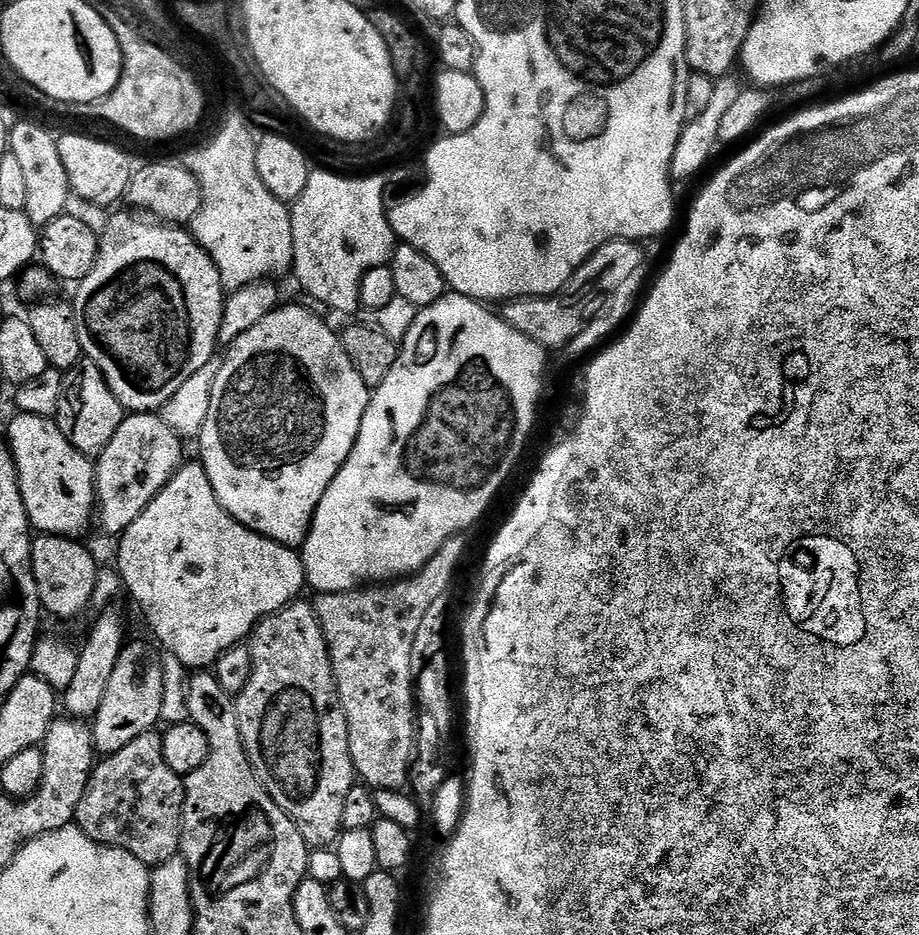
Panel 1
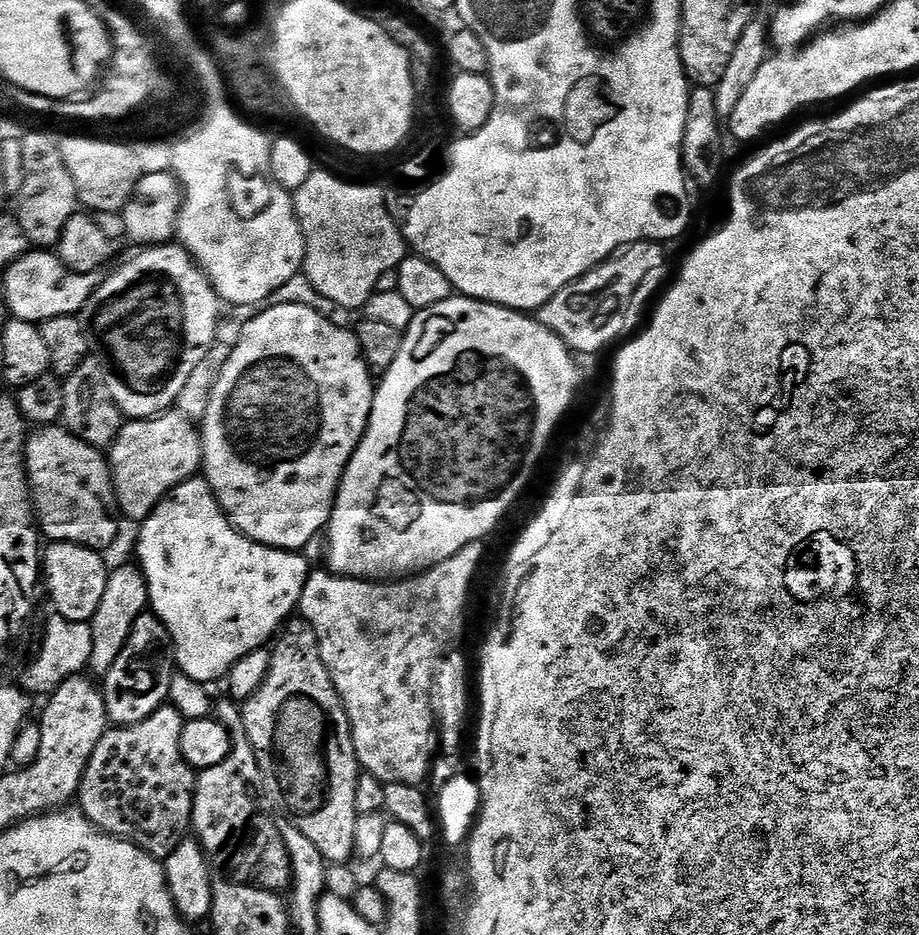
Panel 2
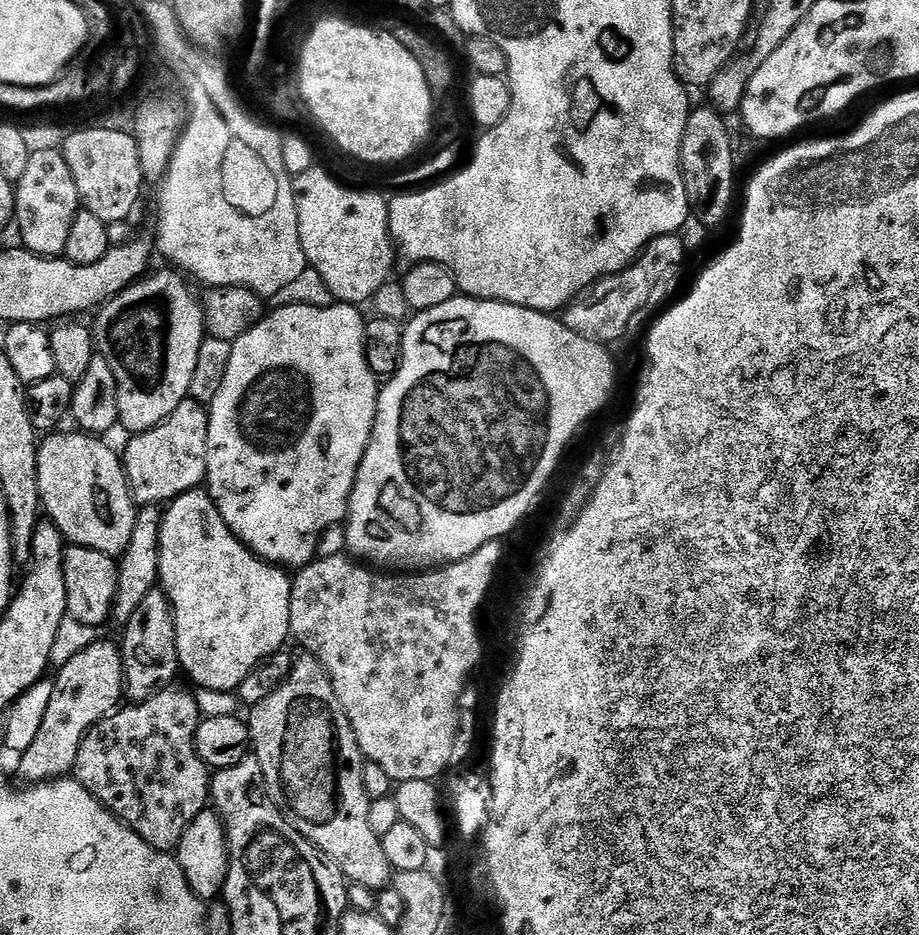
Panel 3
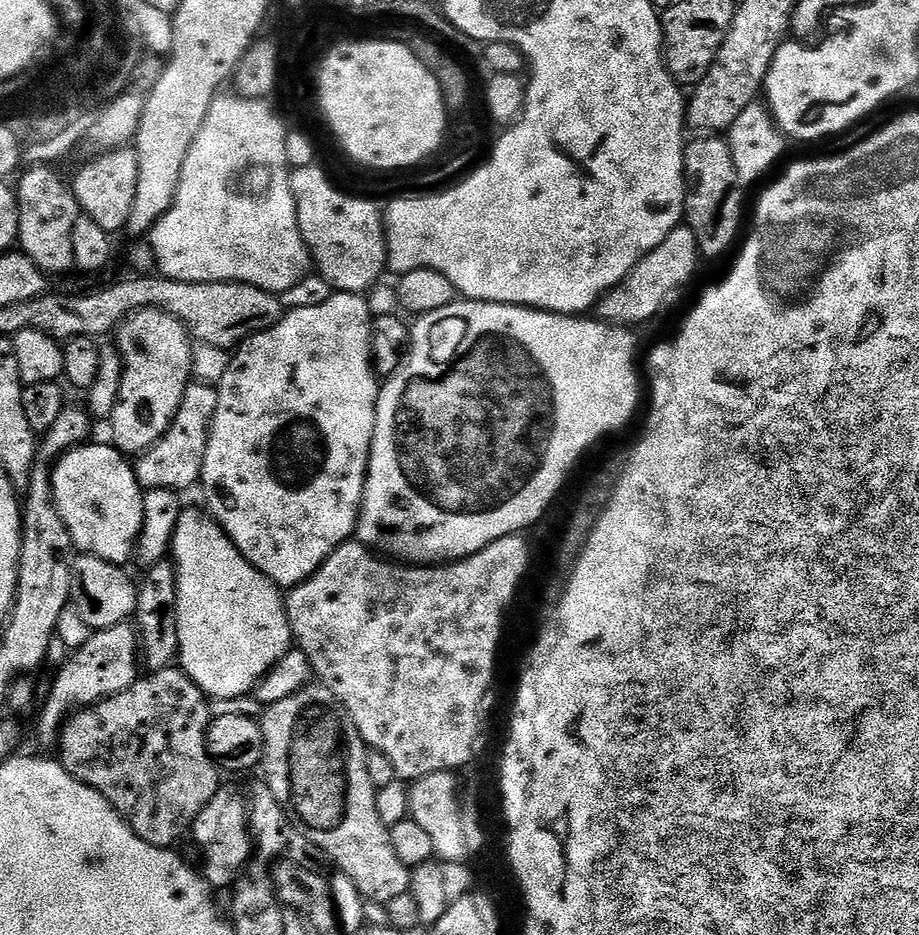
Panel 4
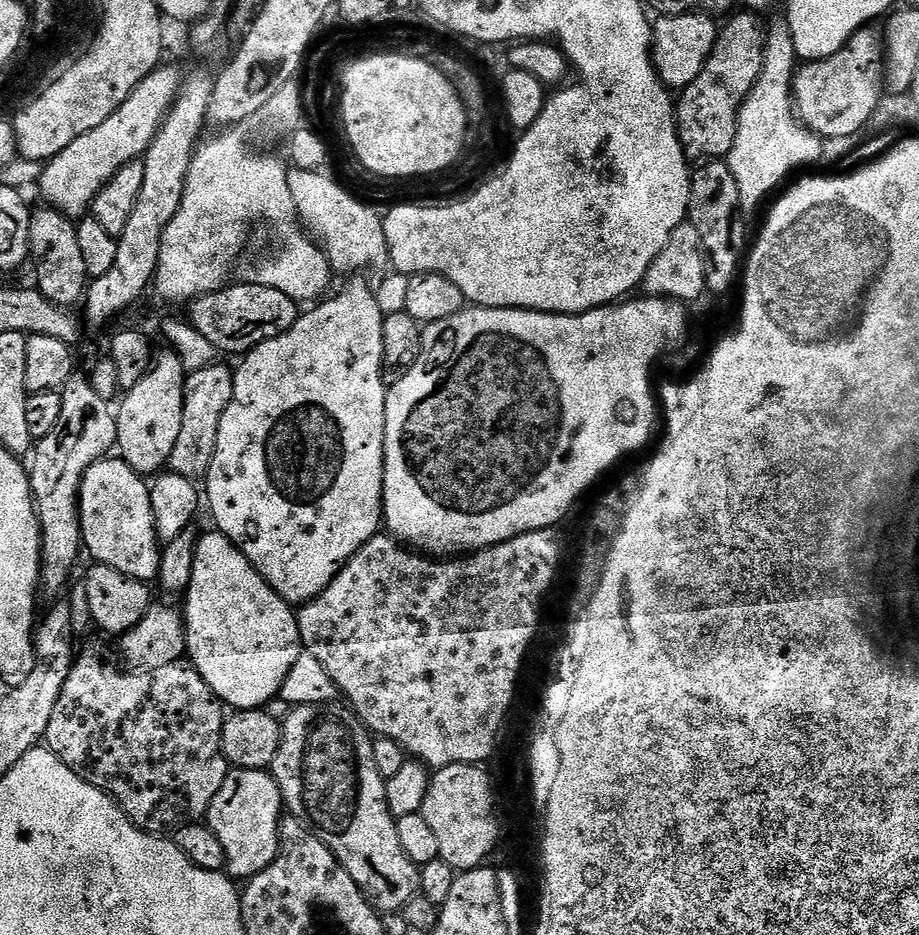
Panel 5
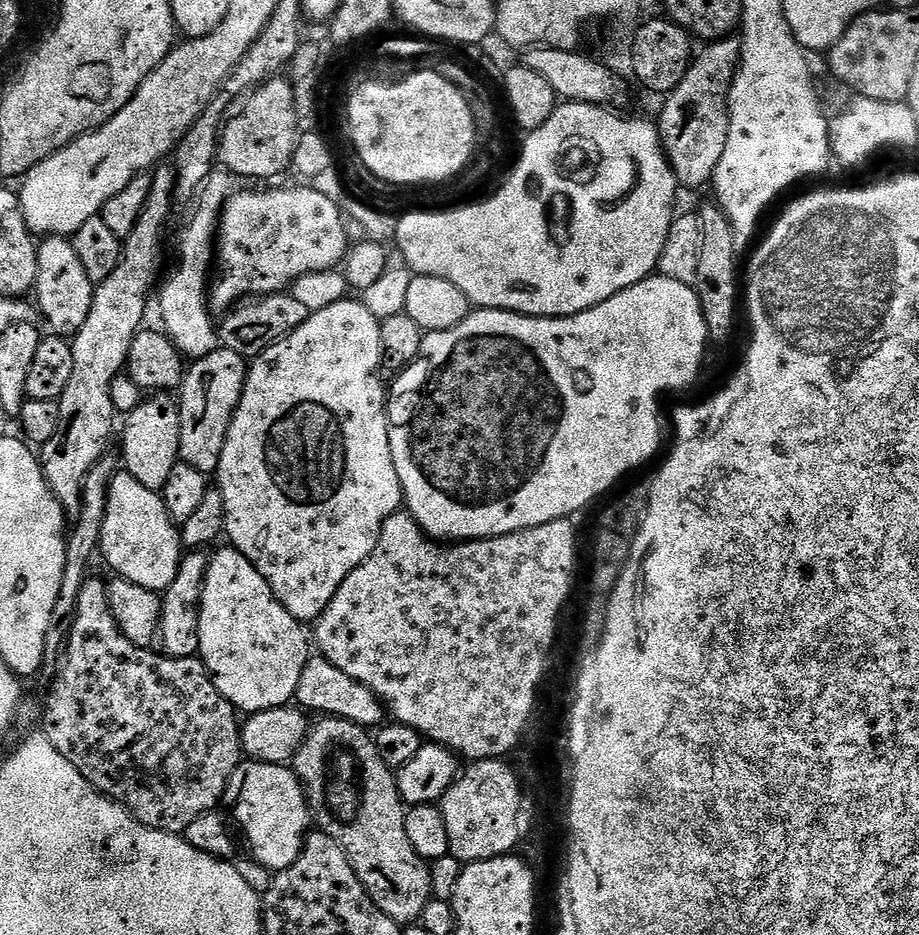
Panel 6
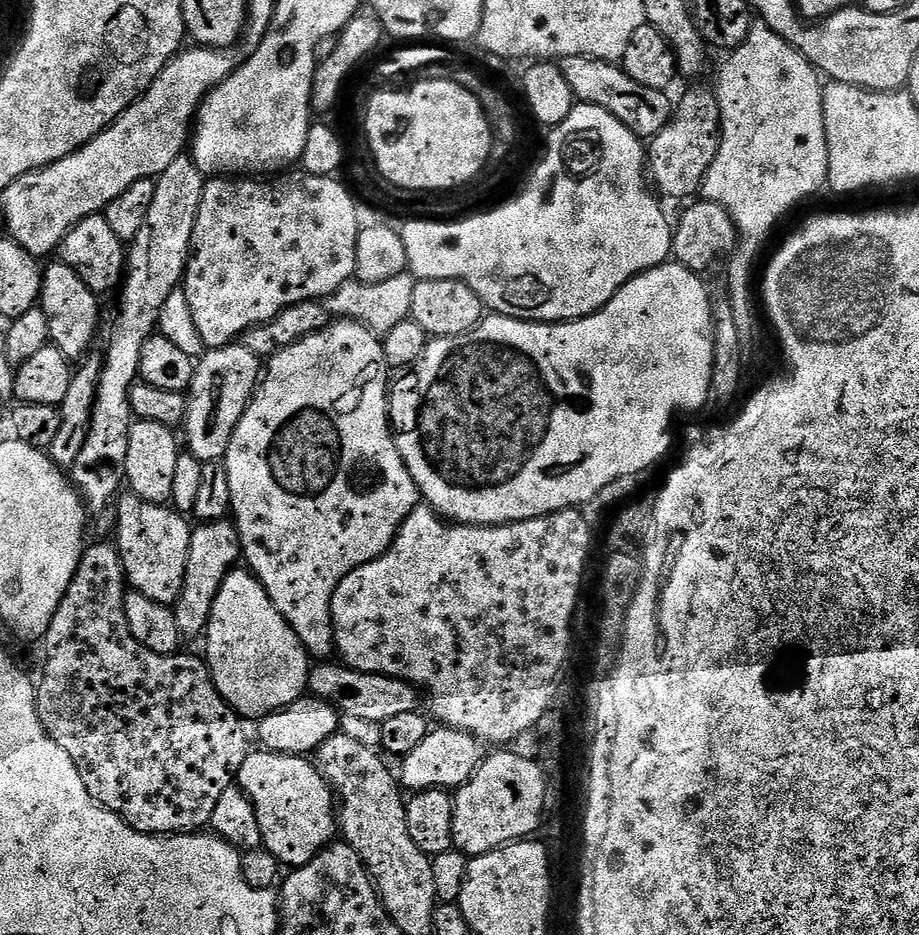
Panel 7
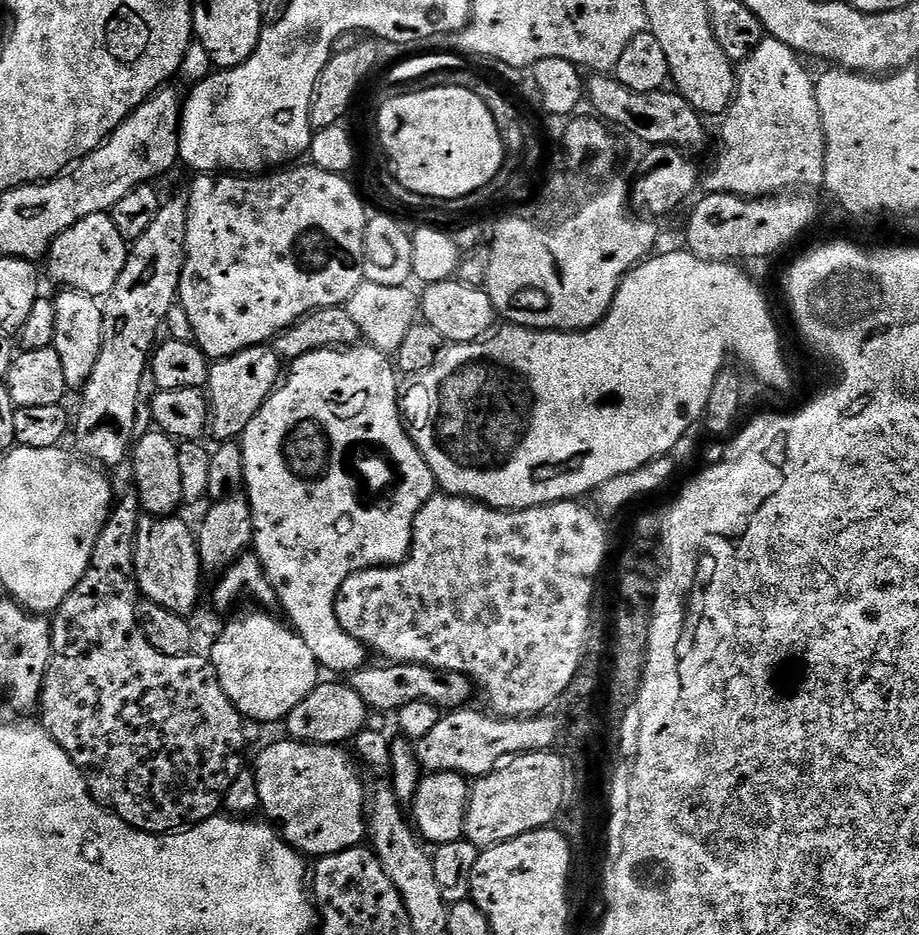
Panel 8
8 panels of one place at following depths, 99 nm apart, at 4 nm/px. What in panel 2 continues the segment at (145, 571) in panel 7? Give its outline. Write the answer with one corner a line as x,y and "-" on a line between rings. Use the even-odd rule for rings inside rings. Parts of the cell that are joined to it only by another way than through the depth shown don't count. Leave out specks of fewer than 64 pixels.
40,426
28,437
26,466
34,489
36,518
49,541
61,540
97,550
105,550
115,542
122,520
116,507
112,469
101,449
82,442
63,426

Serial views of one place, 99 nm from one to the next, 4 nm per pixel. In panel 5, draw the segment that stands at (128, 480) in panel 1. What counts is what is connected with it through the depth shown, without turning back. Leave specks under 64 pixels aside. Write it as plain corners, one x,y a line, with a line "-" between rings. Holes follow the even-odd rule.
213,362
202,370
187,373
184,381
182,430
178,433
178,442
174,442
167,467
174,474
193,482
203,481
207,477
218,442
218,426
226,406
232,401
233,369
220,363

